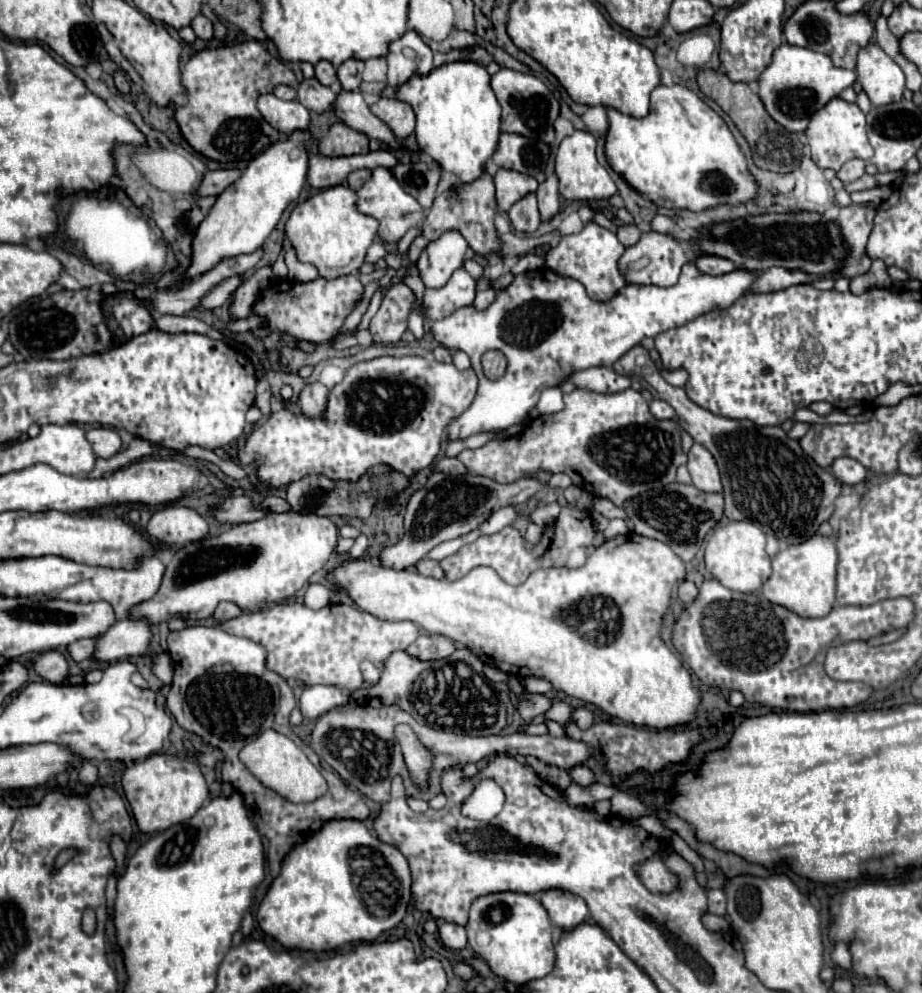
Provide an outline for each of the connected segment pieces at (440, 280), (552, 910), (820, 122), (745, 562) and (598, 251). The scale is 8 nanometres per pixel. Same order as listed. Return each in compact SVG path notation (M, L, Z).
M445 231L439 239L431 241L417 261L425 287L435 289L445 285L451 273L463 265L467 247L469 245L459 231Z
M549 889L541 895L541 903L549 911L551 923L557 925L561 931L575 929L589 915L587 903L579 895L573 895L569 891Z
M839 97L829 101L825 109L819 109L813 115L813 121L809 123L809 129L805 131L811 147L811 157L821 165L823 169L841 169L841 165L853 157L859 157L863 161L869 161L873 157L873 147L867 141L867 131L865 131L865 115L855 103L847 103Z
M731 521L719 527L705 547L705 567L727 589L753 593L771 577L771 557L765 553L765 533L749 521Z
M589 221L579 233L563 235L561 241L547 251L545 265L563 277L581 281L585 285L589 297L593 297L595 301L607 301L621 287L625 287L625 279L617 269L617 261L623 251L625 251L625 247L619 243L619 239L613 231L603 229L597 223Z

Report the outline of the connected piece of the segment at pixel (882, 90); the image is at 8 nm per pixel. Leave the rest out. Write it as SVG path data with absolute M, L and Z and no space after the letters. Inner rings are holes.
M869 43L861 49L857 59L857 81L875 107L903 99L903 71L877 43Z

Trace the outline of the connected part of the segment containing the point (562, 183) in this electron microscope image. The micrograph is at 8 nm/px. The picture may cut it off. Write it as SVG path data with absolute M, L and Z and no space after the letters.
M575 131L573 135L565 137L559 143L559 149L555 155L555 173L559 177L559 193L565 199L569 199L569 201L599 201L599 199L609 199L617 191L607 169L603 165L599 165L597 157L595 157L595 147L597 147L597 141L587 131Z

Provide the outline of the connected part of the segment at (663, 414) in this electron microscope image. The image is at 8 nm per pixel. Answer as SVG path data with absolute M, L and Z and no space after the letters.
M655 399L655 401L649 403L649 411L651 411L651 415L657 417L657 419L673 419L673 417L675 417L671 405L667 405L665 401L659 401L659 399Z

